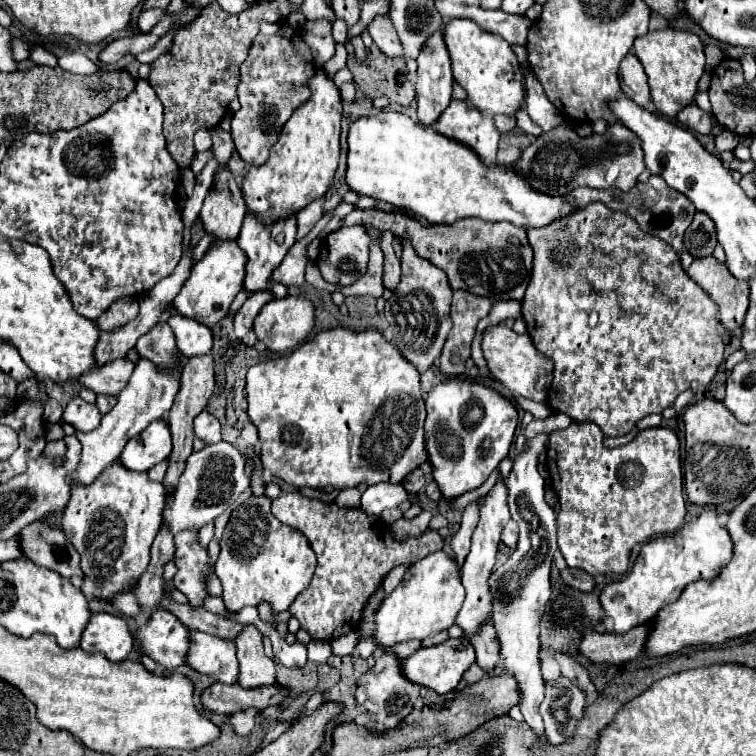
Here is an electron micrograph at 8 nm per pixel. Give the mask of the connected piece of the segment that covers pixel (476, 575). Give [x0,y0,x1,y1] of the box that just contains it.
[456,479,510,639]

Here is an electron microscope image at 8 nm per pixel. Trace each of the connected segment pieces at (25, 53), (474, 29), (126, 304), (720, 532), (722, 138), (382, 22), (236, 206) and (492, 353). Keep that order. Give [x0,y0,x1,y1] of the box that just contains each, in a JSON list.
[[12,39,32,61],[444,19,524,115],[97,297,139,331],[600,511,732,635],[716,131,740,151],[368,17,404,59],[200,165,246,241],[482,325,552,401]]

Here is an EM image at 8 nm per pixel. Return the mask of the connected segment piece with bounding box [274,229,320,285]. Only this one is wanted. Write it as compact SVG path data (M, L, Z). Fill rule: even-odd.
M312 229L304 239L296 241L292 245L292 249L288 251L288 255L284 257L282 265L274 271L274 281L284 283L284 285L302 285L304 283L304 267L308 263L308 255L306 255L306 247L316 239L320 231Z

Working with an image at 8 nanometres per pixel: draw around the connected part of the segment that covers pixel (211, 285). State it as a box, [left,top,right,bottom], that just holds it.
[172,243,244,325]

